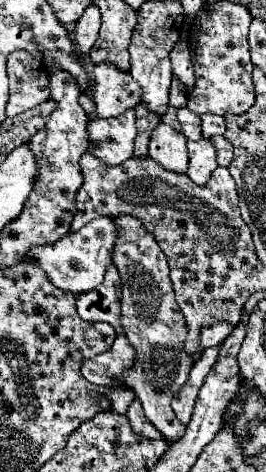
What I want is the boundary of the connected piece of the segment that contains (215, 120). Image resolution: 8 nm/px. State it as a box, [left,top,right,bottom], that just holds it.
[201,113,225,139]

